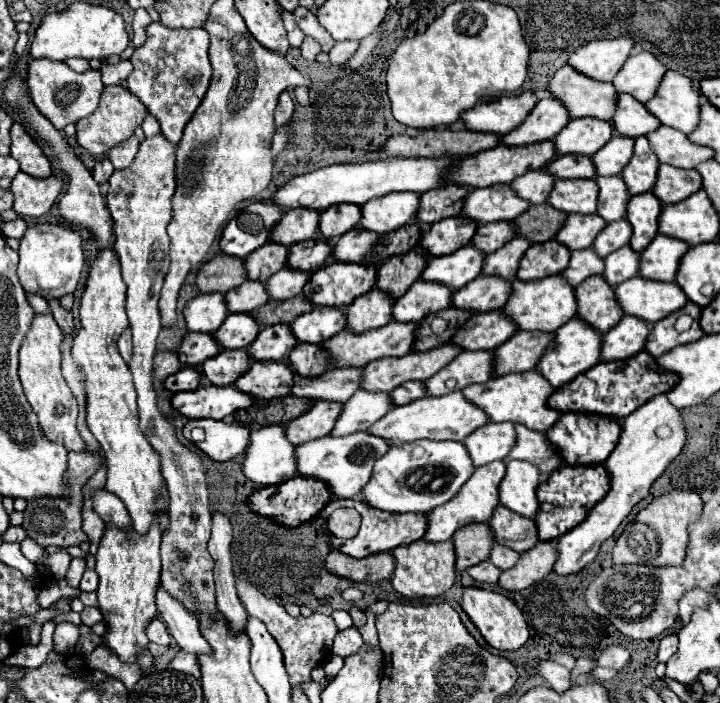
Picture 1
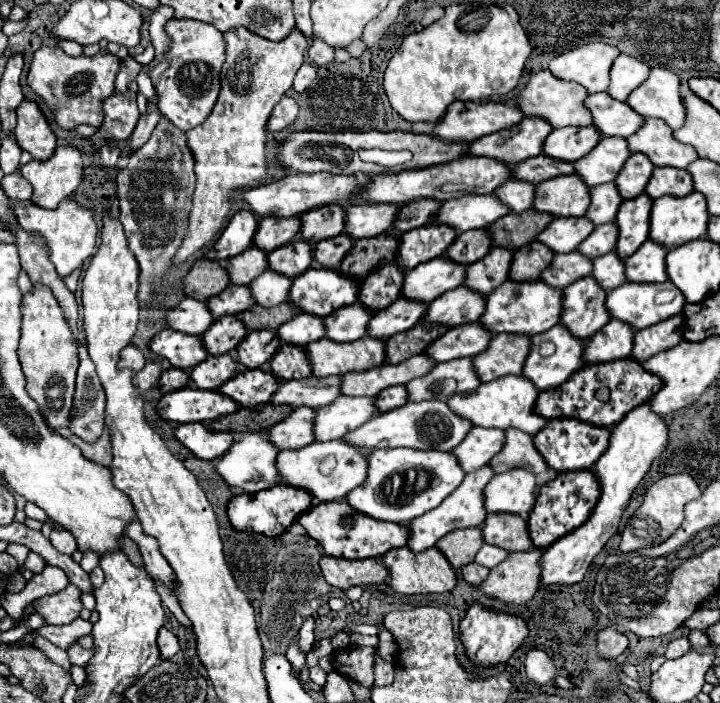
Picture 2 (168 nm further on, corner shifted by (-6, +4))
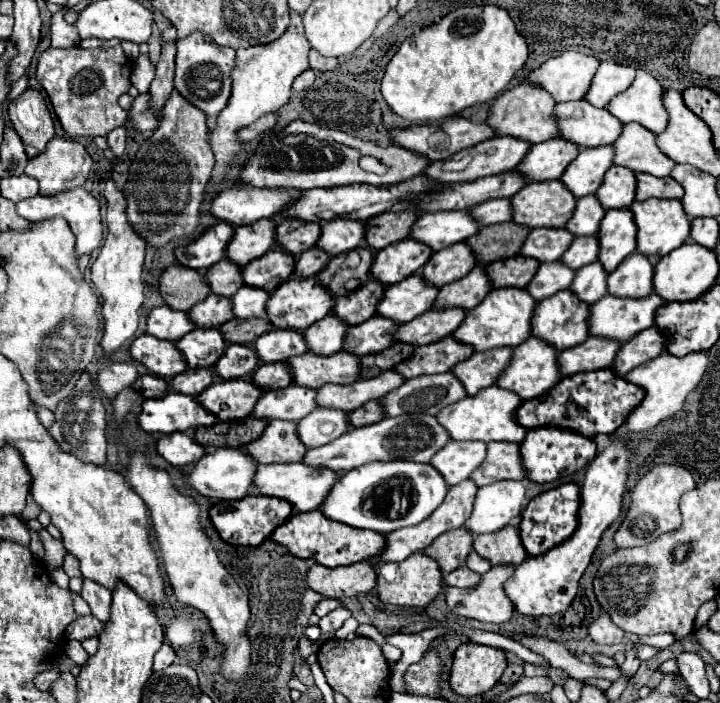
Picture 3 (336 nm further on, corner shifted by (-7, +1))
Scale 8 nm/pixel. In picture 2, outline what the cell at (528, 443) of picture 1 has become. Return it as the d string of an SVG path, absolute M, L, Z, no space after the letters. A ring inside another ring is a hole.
M509 428L507 440L503 450L489 462L497 474L511 470L511 468L527 468L533 474L547 472L549 466L543 460L543 456L537 452L533 444L533 436L527 436L527 432L519 432L517 428Z

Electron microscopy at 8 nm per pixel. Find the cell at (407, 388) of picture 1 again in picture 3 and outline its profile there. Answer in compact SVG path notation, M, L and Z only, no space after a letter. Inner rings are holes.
M368 401L364 407L358 407L356 411L348 413L348 423L352 427L362 427L362 425L372 425L376 421L380 421L384 415L380 411L380 403L378 401Z

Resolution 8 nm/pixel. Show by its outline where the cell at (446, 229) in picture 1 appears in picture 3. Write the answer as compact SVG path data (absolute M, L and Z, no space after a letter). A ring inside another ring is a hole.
M412 239L392 243L374 255L372 277L378 283L394 285L410 277L418 269L422 269L424 263L430 259L430 255L432 255L432 249Z

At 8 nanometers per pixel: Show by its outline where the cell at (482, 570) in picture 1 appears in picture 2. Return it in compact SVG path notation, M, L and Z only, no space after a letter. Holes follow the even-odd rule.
M475 562L461 568L461 574L469 584L481 584L487 578L487 572L489 572L489 568L483 568L481 564L475 564Z

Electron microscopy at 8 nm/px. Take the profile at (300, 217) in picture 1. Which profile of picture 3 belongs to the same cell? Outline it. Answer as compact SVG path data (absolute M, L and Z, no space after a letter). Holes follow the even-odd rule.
M260 219L252 225L242 225L234 229L234 235L226 247L226 257L244 265L260 255L268 253L276 245L276 223L272 219Z

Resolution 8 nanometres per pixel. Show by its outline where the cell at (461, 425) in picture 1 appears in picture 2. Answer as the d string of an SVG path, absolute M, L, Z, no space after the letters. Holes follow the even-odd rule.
M425 400L425 402L407 402L401 408L381 412L365 422L361 428L349 432L345 440L359 448L419 448L419 450L451 450L461 444L467 436L471 424L463 422L461 416L455 416L451 408L441 400Z

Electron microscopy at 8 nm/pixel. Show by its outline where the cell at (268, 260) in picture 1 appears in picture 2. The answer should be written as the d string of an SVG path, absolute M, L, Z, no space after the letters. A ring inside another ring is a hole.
M251 246L247 252L227 260L225 268L229 272L231 284L251 284L251 280L255 280L255 276L259 276L267 270L267 254L263 250Z

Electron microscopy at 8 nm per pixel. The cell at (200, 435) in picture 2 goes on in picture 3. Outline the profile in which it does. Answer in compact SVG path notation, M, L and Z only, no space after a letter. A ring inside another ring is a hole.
M184 433L162 435L156 443L156 451L174 467L190 465L204 455L204 447L194 443L194 439Z

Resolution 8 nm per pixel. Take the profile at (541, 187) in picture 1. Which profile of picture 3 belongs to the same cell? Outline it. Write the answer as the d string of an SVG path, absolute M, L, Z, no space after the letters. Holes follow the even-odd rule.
M492 199L484 201L468 211L480 225L494 225L494 223L506 223L512 219L510 211L510 199Z

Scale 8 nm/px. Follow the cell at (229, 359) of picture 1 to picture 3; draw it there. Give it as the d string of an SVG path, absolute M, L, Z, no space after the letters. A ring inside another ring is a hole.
M186 369L170 379L170 389L176 393L198 397L214 381L212 369Z

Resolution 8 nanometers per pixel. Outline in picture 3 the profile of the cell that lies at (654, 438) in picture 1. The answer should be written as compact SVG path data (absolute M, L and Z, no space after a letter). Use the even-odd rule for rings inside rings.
M612 439L606 451L602 451L588 467L584 485L580 491L580 509L578 509L578 529L568 537L568 541L552 547L540 557L528 557L524 563L520 563L512 577L504 583L504 593L512 601L514 609L522 615L556 615L564 613L578 591L578 581L584 573L584 569L590 563L590 557L602 537L602 533L608 529L608 525L620 515L622 509L622 493L626 487L628 477L628 463L632 459L632 453L628 451L626 443L620 439Z

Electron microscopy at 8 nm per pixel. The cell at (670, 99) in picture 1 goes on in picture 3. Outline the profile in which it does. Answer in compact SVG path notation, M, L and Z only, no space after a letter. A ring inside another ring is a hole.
M638 69L632 85L616 95L612 103L608 103L608 111L620 119L620 123L640 123L652 133L662 133L668 125L668 113L662 105L664 89L660 83L648 73Z

